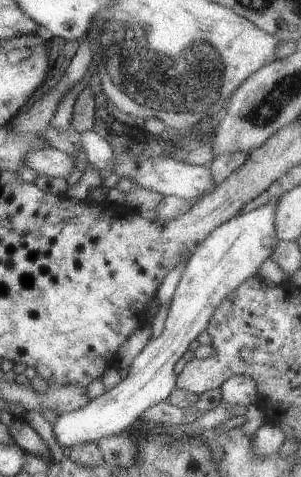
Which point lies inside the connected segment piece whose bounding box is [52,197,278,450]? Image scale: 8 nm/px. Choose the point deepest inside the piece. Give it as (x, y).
(233, 252)

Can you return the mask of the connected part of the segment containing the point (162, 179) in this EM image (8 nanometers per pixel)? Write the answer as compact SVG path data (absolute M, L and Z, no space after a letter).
M127 154L116 155L115 157L115 165L111 167L111 171L121 176L121 178L123 176L131 178L135 188L142 187L160 192L163 195L176 195L190 201L191 199L202 198L216 186L208 165L189 165L182 161L175 161L174 159L165 159L162 157L147 158L143 155L137 158L129 158Z

